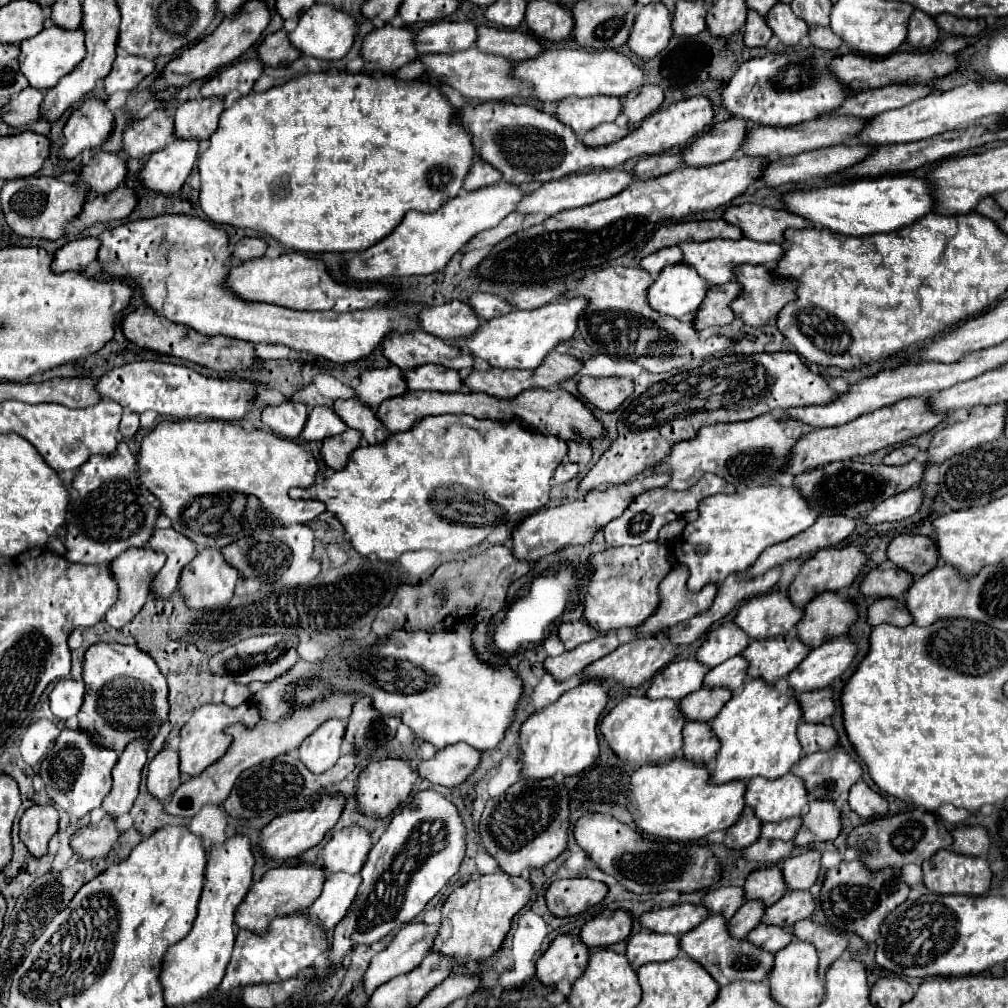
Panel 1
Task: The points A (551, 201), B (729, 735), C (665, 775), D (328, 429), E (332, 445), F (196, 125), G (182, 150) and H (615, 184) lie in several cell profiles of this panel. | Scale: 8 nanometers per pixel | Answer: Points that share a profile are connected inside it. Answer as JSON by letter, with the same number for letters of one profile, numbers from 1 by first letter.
{"A":1,"B":2,"C":3,"D":4,"E":5,"F":6,"G":7,"H":1}

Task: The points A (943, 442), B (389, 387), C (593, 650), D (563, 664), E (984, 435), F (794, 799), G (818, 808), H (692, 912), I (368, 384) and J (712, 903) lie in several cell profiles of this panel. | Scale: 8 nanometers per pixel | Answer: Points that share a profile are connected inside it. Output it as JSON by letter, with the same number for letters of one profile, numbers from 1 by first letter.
{"A":1,"B":2,"C":3,"D":3,"E":1,"F":4,"G":5,"H":6,"I":2,"J":7}

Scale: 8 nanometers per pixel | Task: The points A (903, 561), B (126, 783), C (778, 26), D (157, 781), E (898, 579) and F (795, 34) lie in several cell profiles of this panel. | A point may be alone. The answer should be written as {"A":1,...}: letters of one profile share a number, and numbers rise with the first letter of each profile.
{"A":1,"B":2,"C":3,"D":4,"E":5,"F":3}

